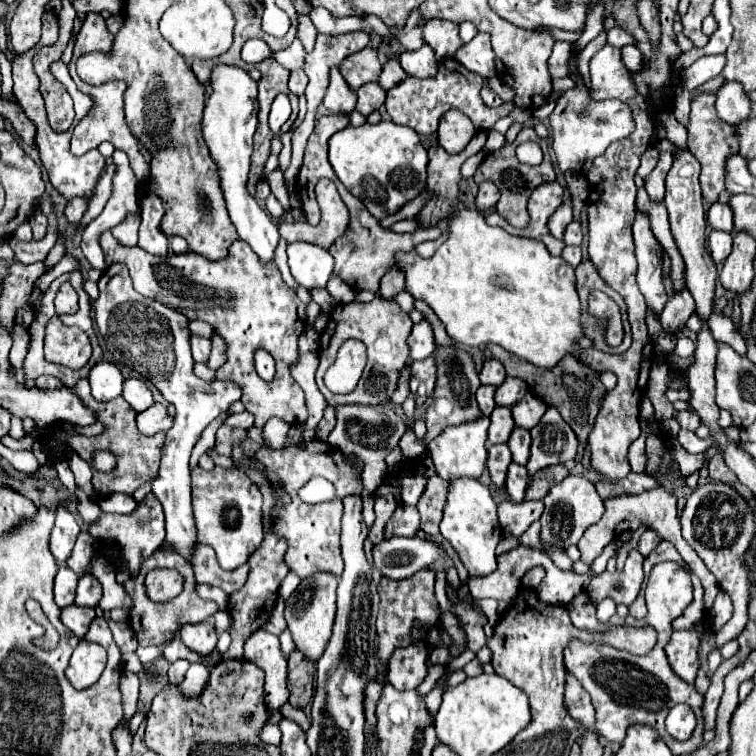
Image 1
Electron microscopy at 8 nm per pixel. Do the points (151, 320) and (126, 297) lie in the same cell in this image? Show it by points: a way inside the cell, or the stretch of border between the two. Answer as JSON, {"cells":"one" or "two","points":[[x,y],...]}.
{"cells":"one","points":[[135,312]]}

